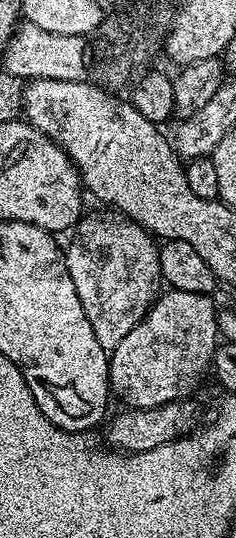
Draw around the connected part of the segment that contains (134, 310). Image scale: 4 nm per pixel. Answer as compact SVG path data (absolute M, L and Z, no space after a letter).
M83 216L76 226L78 234L64 256L68 275L76 283L76 295L80 295L80 307L84 307L88 323L92 323L96 343L113 351L154 304L160 293L162 272L158 258L160 245L148 230L129 217L110 216L114 217Z

